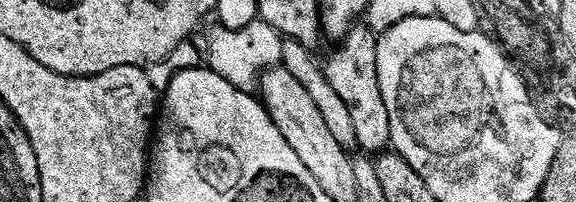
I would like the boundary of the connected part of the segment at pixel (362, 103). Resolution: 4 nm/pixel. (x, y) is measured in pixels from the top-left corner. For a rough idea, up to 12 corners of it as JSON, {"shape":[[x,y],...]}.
{"shape":[[358,24],[324,63],[357,145],[391,146],[379,88],[378,35]]}

